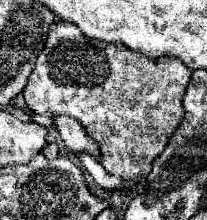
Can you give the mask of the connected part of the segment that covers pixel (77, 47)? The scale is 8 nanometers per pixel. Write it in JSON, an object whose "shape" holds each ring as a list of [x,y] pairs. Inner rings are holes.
{"shape":[[[67,21],[51,25],[45,49],[23,89],[25,103],[37,113],[63,113],[77,119],[101,151],[99,163],[109,175],[121,177],[123,191],[143,183],[153,157],[163,153],[167,139],[183,121],[183,95],[191,69],[179,59],[151,59],[125,45],[111,45],[85,37]]]}

